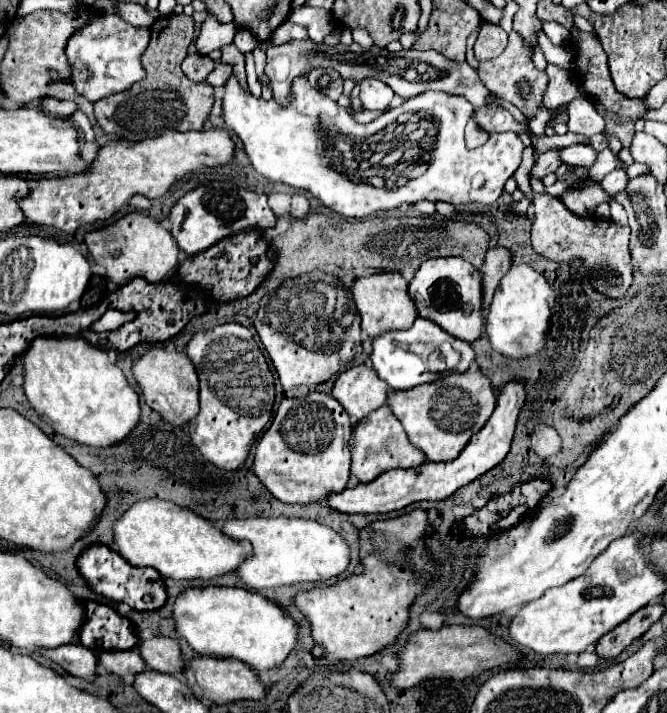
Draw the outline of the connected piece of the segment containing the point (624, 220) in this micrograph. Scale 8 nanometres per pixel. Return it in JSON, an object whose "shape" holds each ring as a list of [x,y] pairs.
{"shape":[[[608,201],[608,205],[610,205],[610,209],[612,209],[612,221],[614,223],[620,223],[620,225],[628,225],[628,215],[626,215],[626,211],[616,203],[616,201]]]}

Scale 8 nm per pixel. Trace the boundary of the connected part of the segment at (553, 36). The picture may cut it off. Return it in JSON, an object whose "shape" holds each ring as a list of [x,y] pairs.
{"shape":[[[542,21],[542,29],[552,43],[556,45],[563,44],[565,39],[569,38],[569,32],[556,22]]]}

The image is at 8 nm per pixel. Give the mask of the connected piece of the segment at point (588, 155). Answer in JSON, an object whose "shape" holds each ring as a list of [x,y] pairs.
{"shape":[[[570,145],[560,149],[560,159],[566,165],[590,169],[596,161],[596,151],[590,145]]]}

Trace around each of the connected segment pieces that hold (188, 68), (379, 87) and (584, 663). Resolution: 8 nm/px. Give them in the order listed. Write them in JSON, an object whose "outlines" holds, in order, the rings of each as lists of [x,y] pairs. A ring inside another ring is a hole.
{"outlines":[[[[198,53],[186,55],[186,59],[182,63],[184,75],[194,83],[206,81],[206,77],[212,73],[212,69],[214,69],[214,61],[210,57],[204,57],[204,55],[198,55]]],[[[366,79],[360,83],[360,101],[364,109],[384,111],[390,107],[394,91],[378,79]]],[[[584,651],[578,655],[578,667],[580,669],[592,669],[592,667],[598,667],[600,665],[600,657],[596,653],[590,653],[590,651]]]]}

